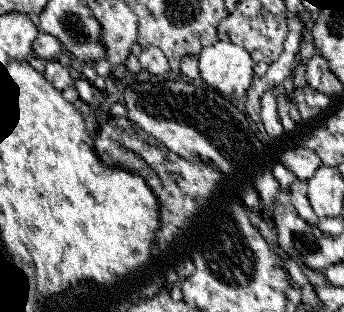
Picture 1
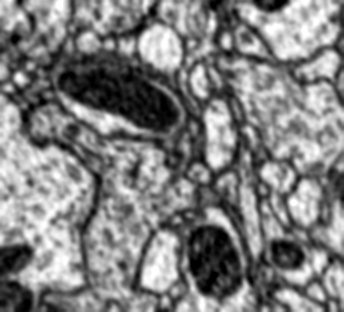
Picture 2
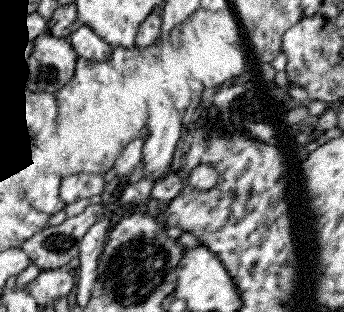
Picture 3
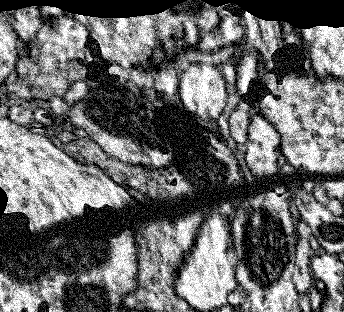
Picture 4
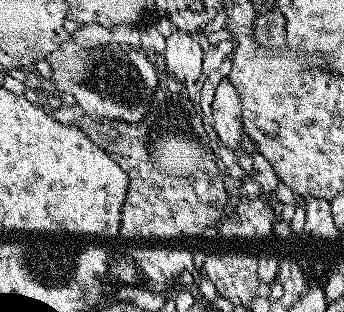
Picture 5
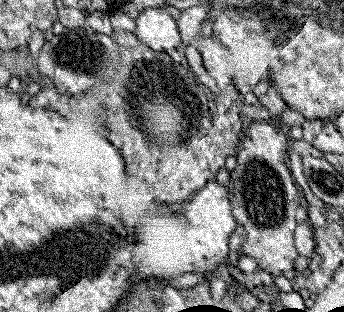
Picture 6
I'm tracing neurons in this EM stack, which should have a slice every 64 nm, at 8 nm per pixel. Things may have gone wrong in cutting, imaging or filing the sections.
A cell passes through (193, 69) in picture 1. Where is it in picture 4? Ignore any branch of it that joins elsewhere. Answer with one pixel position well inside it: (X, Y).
(168, 82)

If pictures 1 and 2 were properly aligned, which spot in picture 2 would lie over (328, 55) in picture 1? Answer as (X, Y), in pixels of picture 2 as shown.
(253, 31)

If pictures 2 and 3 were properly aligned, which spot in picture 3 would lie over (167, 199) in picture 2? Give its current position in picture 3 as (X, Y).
(204, 219)

